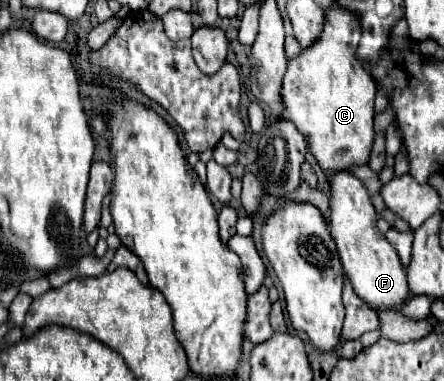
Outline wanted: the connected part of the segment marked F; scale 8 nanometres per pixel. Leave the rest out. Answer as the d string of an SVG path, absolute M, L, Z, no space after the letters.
M338 172L330 180L330 232L338 246L342 266L350 278L354 292L374 310L398 310L408 298L406 268L400 264L398 252L376 228L378 214L370 202L364 184L350 172Z

